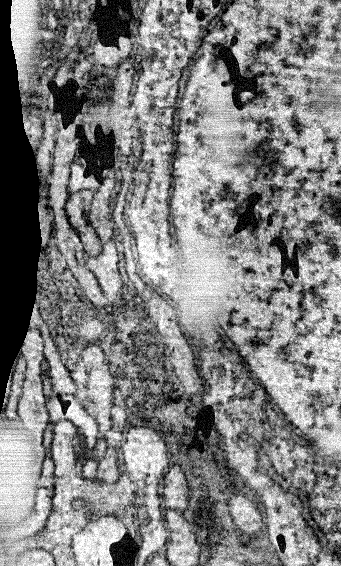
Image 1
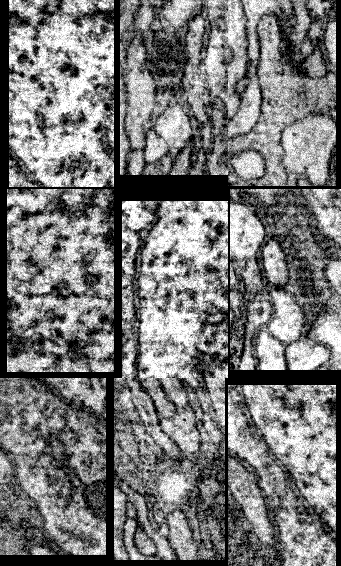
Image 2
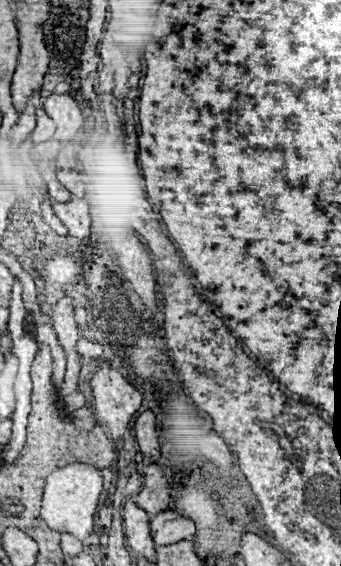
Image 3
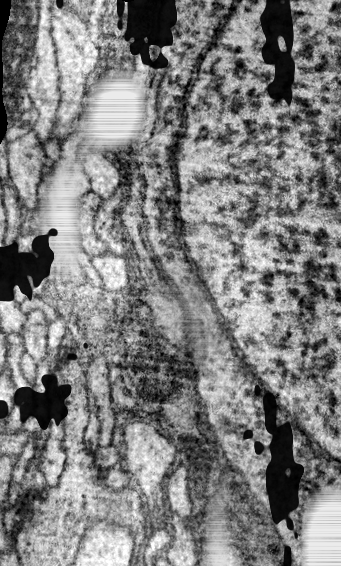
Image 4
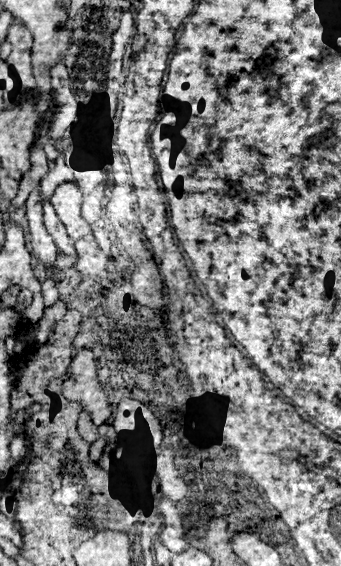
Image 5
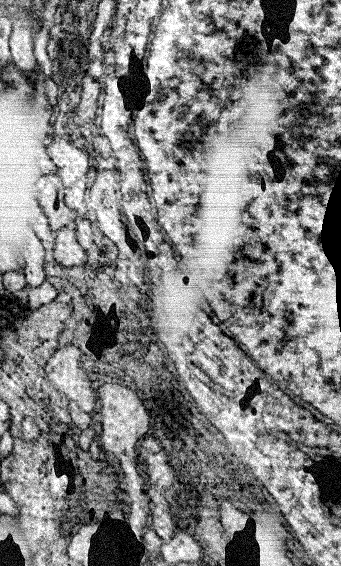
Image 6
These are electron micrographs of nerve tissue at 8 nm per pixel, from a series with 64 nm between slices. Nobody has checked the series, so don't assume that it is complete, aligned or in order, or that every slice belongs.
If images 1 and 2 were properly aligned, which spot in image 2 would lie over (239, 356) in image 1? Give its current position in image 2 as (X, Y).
(320, 515)

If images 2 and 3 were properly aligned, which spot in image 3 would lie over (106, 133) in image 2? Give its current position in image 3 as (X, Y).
(324, 307)

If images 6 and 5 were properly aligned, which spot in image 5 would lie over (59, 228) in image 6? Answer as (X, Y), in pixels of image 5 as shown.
(74, 242)

